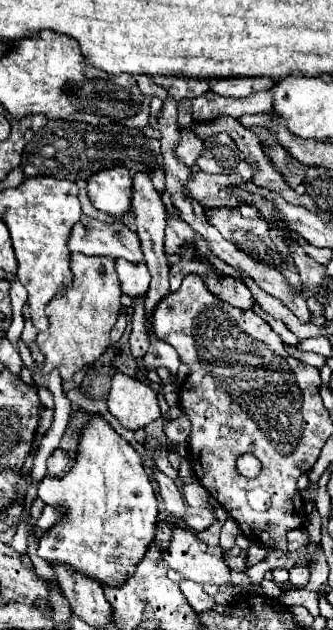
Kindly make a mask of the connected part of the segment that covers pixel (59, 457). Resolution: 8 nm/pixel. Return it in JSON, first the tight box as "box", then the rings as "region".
{"box":[48,449,70,477],"region":[[[56,449],[56,451],[52,453],[52,457],[48,459],[48,475],[52,475],[52,477],[62,477],[68,461],[70,461],[70,455],[68,455],[66,451],[62,451],[62,449]]]}

